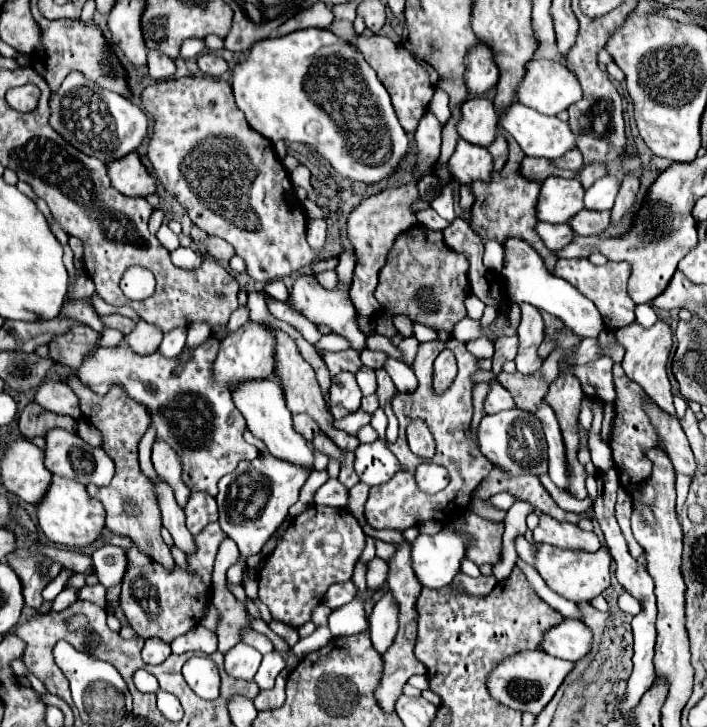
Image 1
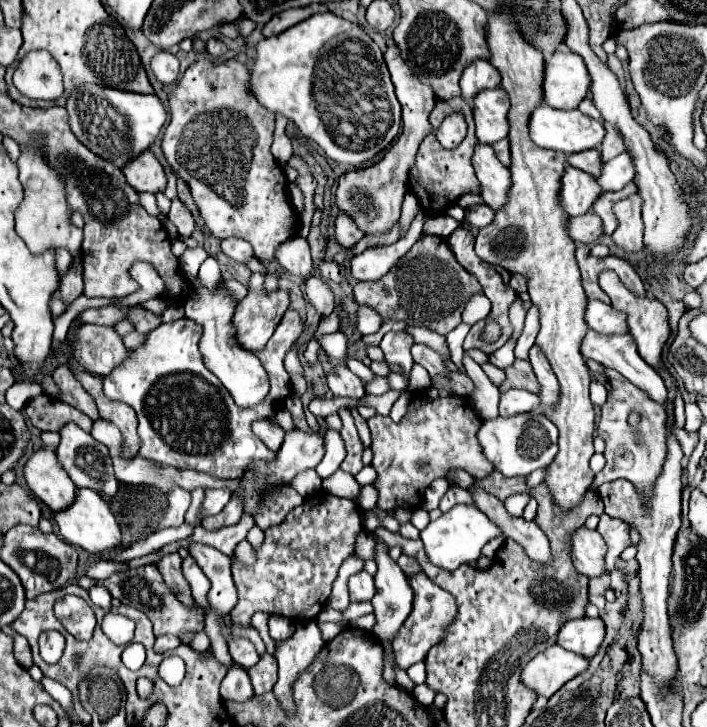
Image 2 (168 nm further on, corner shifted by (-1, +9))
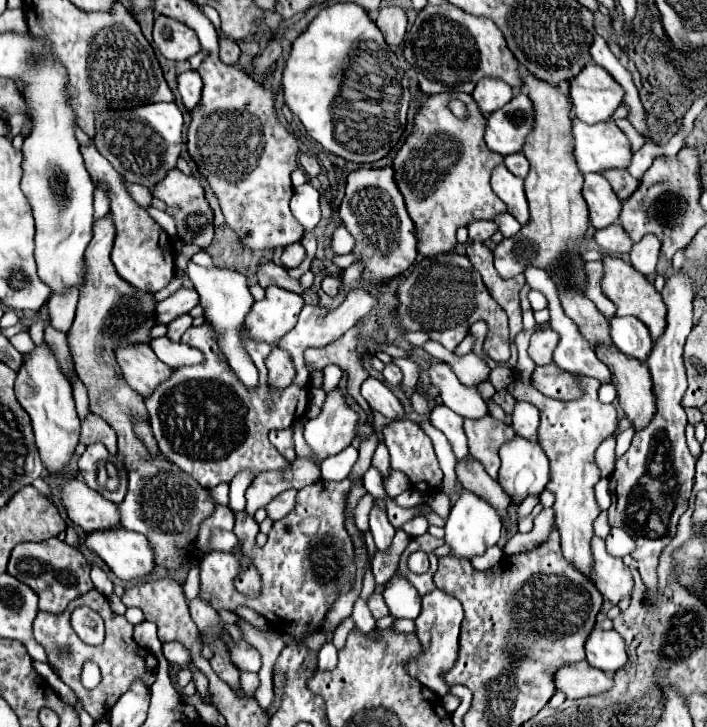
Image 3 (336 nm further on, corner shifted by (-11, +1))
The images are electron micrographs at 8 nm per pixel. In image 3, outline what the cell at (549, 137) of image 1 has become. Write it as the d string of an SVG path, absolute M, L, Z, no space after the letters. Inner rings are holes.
M574 120L572 136L574 158L582 174L604 172L610 168L628 168L632 158L630 142L626 134L614 124L614 120L600 124L586 124L582 120Z

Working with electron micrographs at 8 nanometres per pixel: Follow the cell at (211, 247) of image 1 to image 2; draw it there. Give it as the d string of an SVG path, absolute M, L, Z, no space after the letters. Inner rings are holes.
M226 238L222 240L222 252L230 258L234 258L236 262L246 262L248 258L252 258L252 250L250 244L242 238Z

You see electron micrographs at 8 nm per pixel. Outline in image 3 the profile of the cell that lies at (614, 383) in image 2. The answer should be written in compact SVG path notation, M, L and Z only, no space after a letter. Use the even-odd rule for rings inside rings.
M594 346L594 352L598 356L598 360L602 360L610 372L612 372L612 383L617 390L618 402L622 406L622 410L626 412L626 416L630 418L632 426L638 430L642 430L652 414L656 412L656 406L654 406L654 394L652 394L652 380L650 380L650 372L648 372L648 366L638 362L638 360L632 360L628 356L624 356L616 346Z

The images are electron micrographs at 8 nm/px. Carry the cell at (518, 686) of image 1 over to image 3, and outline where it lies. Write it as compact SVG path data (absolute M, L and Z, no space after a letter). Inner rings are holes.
M586 660L562 666L556 672L556 690L562 690L568 698L584 698L602 694L612 688L612 676L592 668Z

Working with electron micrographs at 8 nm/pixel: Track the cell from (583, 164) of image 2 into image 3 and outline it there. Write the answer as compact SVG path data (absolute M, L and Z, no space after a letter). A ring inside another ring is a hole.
M608 170L608 172L604 172L602 176L610 182L612 190L616 192L616 196L618 196L622 202L628 200L628 198L634 194L634 190L638 188L638 184L640 184L640 180L632 178L626 170Z

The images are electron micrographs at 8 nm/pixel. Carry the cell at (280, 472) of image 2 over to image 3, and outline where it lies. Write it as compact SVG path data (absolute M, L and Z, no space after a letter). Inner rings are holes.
M344 388L326 392L322 412L304 426L306 444L314 450L320 464L324 458L348 448L358 436L358 414L346 404Z

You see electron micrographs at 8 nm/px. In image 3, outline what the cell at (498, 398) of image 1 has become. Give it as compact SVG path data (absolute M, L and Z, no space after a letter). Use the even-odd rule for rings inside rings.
M516 402L512 412L512 428L518 436L528 440L538 440L538 424L540 424L540 412L530 402Z

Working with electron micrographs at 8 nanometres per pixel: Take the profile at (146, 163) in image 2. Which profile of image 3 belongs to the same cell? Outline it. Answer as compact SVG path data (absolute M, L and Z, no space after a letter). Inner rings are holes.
M174 168L168 172L164 182L160 182L160 186L155 186L151 193L154 197L164 200L168 206L166 212L176 220L180 240L184 240L186 244L196 244L202 250L212 244L212 240L214 240L214 212L212 212L210 204L206 202L202 182L196 176L186 176L178 168Z

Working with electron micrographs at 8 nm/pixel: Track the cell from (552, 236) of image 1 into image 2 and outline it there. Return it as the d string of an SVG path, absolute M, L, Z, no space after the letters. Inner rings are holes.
M586 212L580 216L566 218L566 232L574 242L596 244L602 234L602 222L594 212Z

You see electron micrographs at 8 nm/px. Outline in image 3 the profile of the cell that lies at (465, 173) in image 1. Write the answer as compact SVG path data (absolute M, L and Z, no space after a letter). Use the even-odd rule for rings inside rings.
M502 164L496 166L496 172L492 172L492 190L506 202L508 212L520 222L526 224L528 214L528 202L524 194L524 180L516 178L512 172L508 172Z

